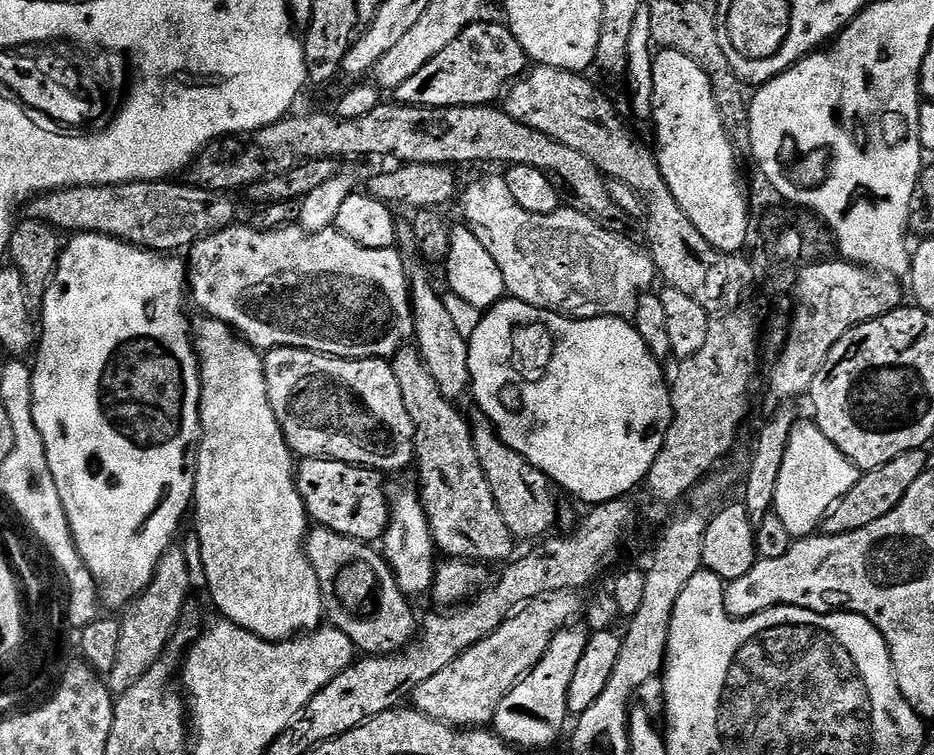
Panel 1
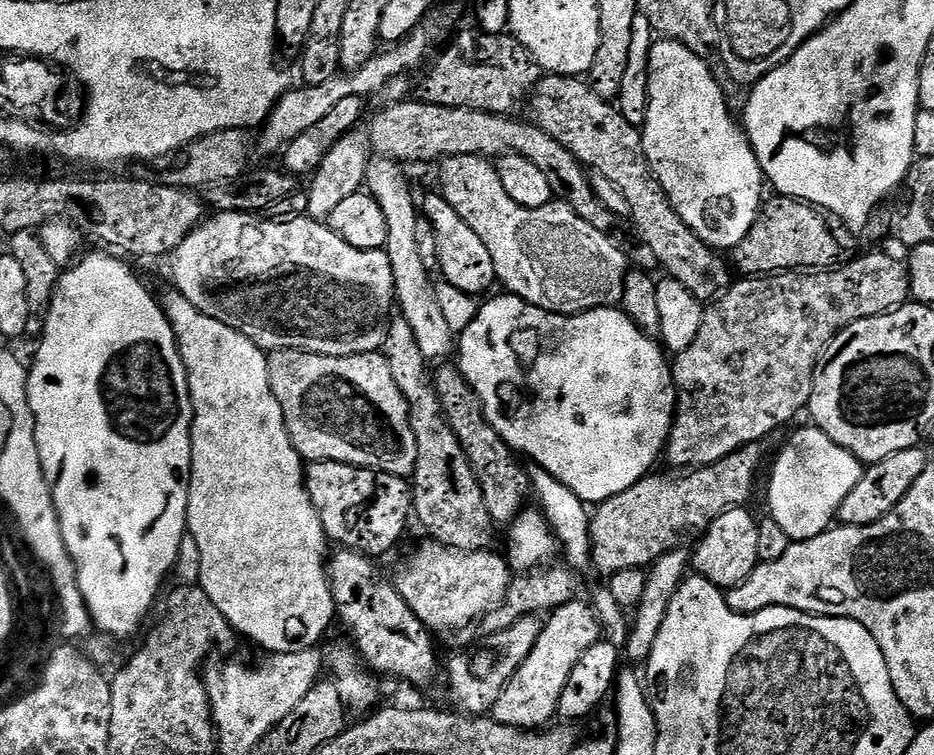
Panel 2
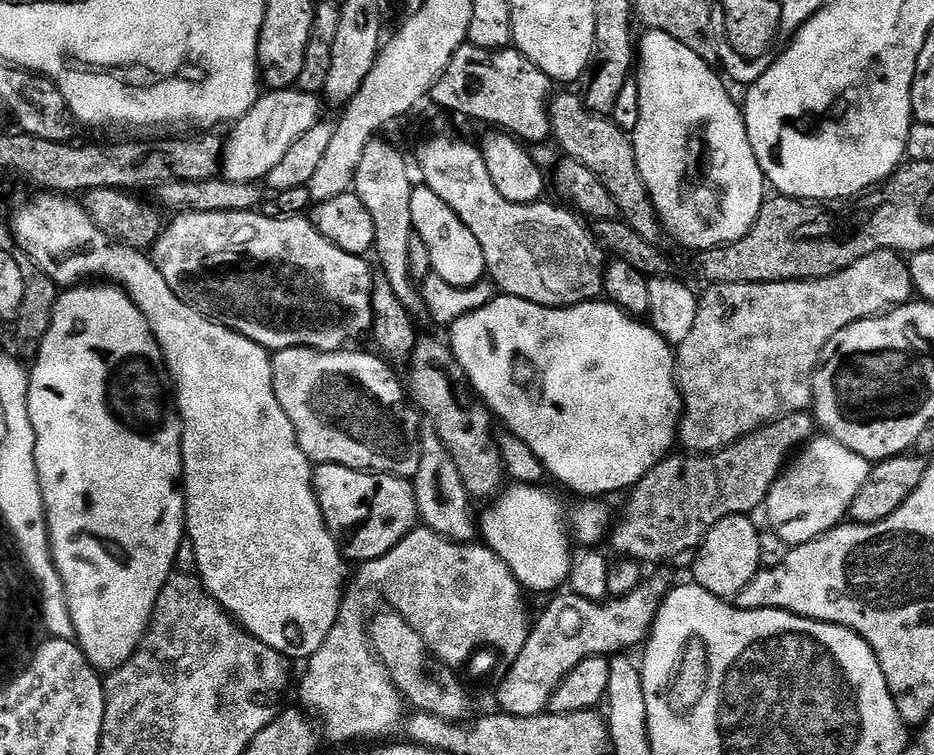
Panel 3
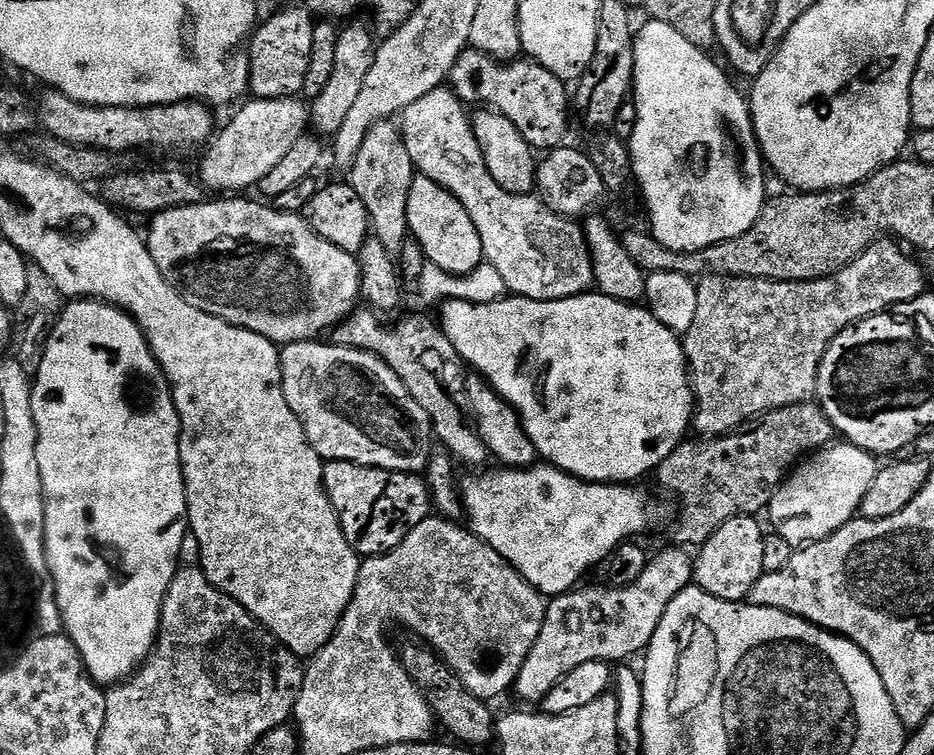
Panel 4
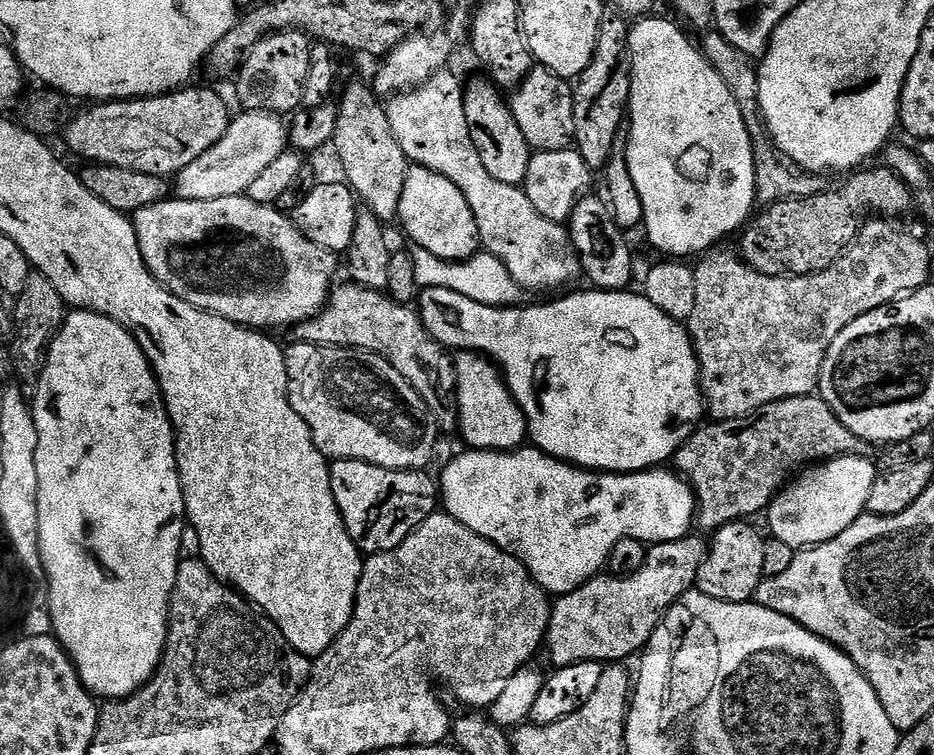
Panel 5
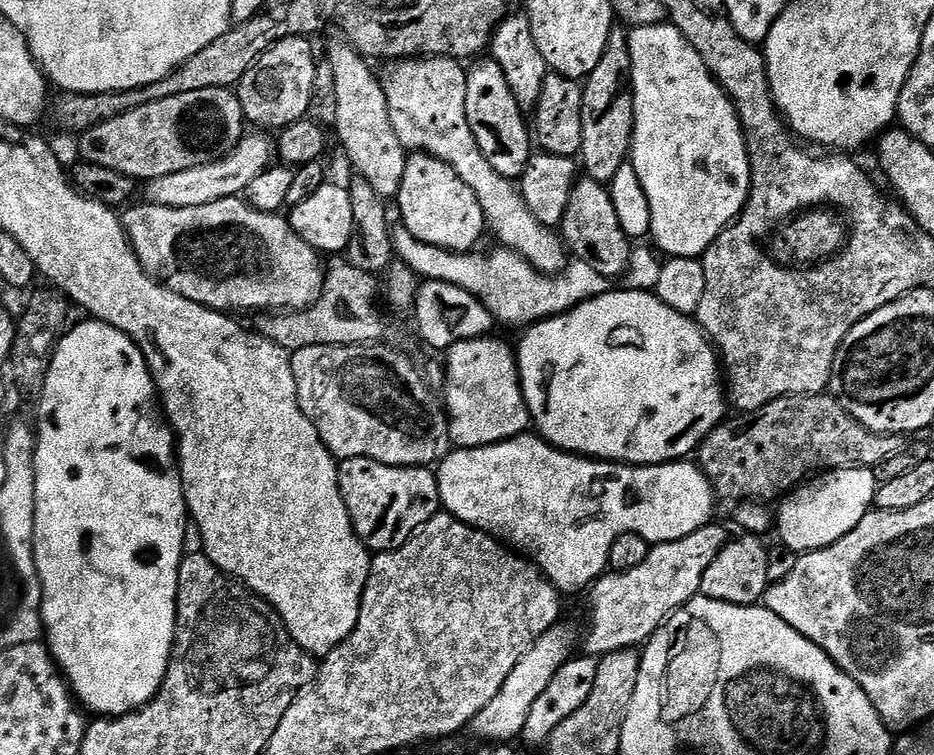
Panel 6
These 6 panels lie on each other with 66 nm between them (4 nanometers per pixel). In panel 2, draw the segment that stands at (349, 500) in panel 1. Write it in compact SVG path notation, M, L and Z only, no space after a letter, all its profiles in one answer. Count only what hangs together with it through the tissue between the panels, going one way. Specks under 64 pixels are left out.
M318 460L307 465L306 487L329 541L337 540L341 549L363 552L369 558L377 558L395 546L408 524L408 516L410 520L414 512L409 481L372 468Z

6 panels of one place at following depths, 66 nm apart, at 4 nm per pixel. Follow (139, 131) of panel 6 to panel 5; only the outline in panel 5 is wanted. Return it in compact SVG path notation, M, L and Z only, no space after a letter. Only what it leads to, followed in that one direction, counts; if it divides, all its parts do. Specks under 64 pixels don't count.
M184 86L162 96L88 106L92 108L69 119L62 139L84 162L122 166L122 170L138 170L138 174L175 177L217 144L230 123L228 104L214 89L192 87Z

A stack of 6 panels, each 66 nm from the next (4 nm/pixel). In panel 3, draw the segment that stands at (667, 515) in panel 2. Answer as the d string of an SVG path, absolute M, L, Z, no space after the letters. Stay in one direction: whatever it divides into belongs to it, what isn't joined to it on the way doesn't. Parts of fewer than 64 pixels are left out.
M811 411L795 412L764 425L757 432L751 432L749 436L743 436L735 444L717 452L665 456L627 493L624 513L618 516L610 532L612 548L617 552L615 555L626 560L639 560L641 565L649 566L672 560L675 556L684 556L687 552L688 555L695 553L706 534L710 534L722 518L755 513L755 508L759 509L765 503L768 492L781 477L793 453L804 448L817 432L818 425Z

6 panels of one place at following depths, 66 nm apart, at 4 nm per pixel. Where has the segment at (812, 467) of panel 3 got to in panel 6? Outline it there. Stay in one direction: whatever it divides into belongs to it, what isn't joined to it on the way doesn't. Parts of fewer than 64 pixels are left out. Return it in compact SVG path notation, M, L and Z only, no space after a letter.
M847 468L825 472L794 488L776 510L779 541L797 554L824 549L845 537L873 507L877 480L873 469Z

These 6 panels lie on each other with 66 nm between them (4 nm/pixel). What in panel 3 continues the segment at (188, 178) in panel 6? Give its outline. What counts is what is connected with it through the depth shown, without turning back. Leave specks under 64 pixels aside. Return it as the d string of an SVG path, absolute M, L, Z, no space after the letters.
M293 87L263 93L254 107L241 120L235 121L232 137L227 137L222 161L223 179L255 184L267 178L275 164L289 152L290 146L321 120L319 100L315 93Z

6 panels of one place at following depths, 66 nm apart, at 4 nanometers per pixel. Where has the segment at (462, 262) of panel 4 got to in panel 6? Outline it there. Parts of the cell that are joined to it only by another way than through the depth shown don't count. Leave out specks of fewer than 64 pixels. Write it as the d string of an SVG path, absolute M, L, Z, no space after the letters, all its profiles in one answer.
M412 152L407 157L398 202L404 219L402 227L430 246L445 248L448 252L470 252L477 247L480 235L485 235L484 211L474 190L454 174L449 164L425 152Z

